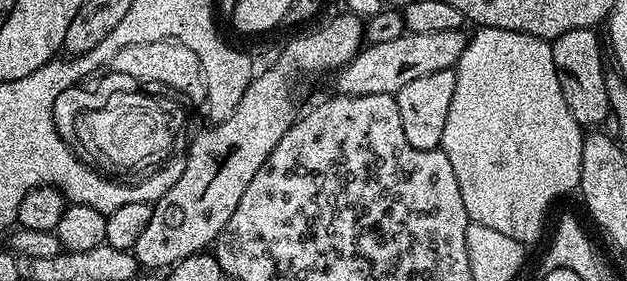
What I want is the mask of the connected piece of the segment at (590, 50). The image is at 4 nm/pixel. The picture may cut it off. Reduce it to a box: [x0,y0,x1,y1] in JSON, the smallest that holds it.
[551,28,610,127]

